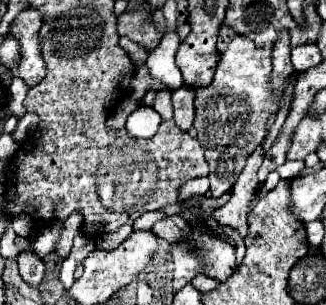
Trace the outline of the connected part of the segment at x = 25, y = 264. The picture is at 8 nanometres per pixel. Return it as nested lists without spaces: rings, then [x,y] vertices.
[[[25,251],[19,255],[19,275],[23,277],[25,283],[29,283],[31,287],[37,287],[43,279],[43,273],[45,273],[45,263],[43,259],[39,259],[37,255]]]

